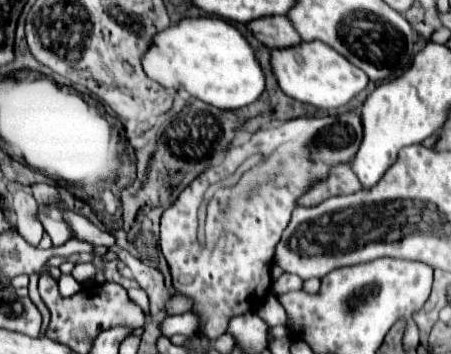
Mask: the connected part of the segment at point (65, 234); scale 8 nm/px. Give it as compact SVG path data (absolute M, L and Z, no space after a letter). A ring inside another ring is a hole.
M40 208L40 212L38 212L38 218L40 218L40 222L44 224L44 230L50 234L52 246L62 246L64 242L68 242L68 240L74 236L74 232L72 232L72 228L70 228L68 222L64 222L62 218L52 218L52 216L50 216L48 212L44 212L42 208Z

